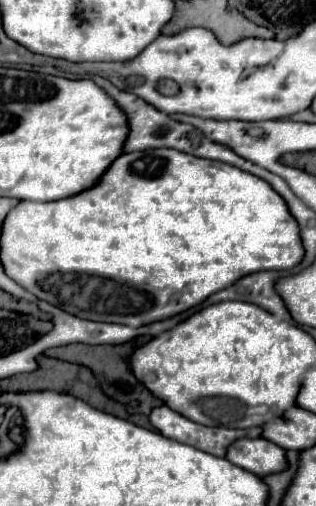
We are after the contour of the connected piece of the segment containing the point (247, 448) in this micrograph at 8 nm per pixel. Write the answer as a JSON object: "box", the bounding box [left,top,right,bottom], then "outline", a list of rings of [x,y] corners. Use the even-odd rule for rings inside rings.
{"box":[227,437,287,477],"outline":[[[259,437],[259,439],[239,439],[235,441],[227,455],[233,465],[239,465],[245,471],[255,473],[257,477],[267,477],[287,469],[285,449]]]}

